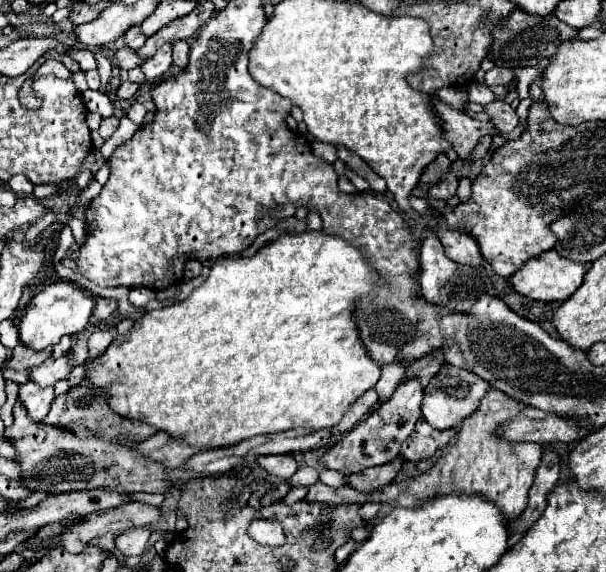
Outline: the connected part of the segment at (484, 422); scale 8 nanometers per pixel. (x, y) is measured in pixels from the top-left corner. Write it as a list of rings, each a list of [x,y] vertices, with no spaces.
[[[490,388],[488,394],[482,398],[478,410],[466,418],[462,422],[462,426],[458,428],[458,440],[454,446],[448,448],[448,454],[444,454],[436,466],[432,466],[426,474],[420,474],[412,480],[404,480],[404,482],[390,482],[388,486],[376,490],[372,494],[372,498],[352,490],[352,486],[342,486],[342,488],[330,488],[322,482],[314,484],[308,488],[308,494],[304,500],[308,502],[324,502],[324,504],[364,504],[364,502],[382,502],[382,504],[392,504],[394,508],[414,508],[418,506],[422,500],[428,498],[440,498],[444,494],[452,494],[452,492],[462,492],[462,494],[470,494],[470,496],[480,496],[484,494],[486,500],[494,502],[500,512],[504,514],[504,522],[510,524],[512,520],[516,520],[524,508],[528,506],[528,490],[532,486],[536,468],[540,464],[540,456],[542,456],[542,448],[540,444],[532,444],[532,442],[518,442],[518,444],[510,444],[506,440],[498,440],[496,438],[496,428],[500,424],[504,424],[508,418],[520,414],[524,410],[524,406],[512,398],[508,398],[504,392]]]

